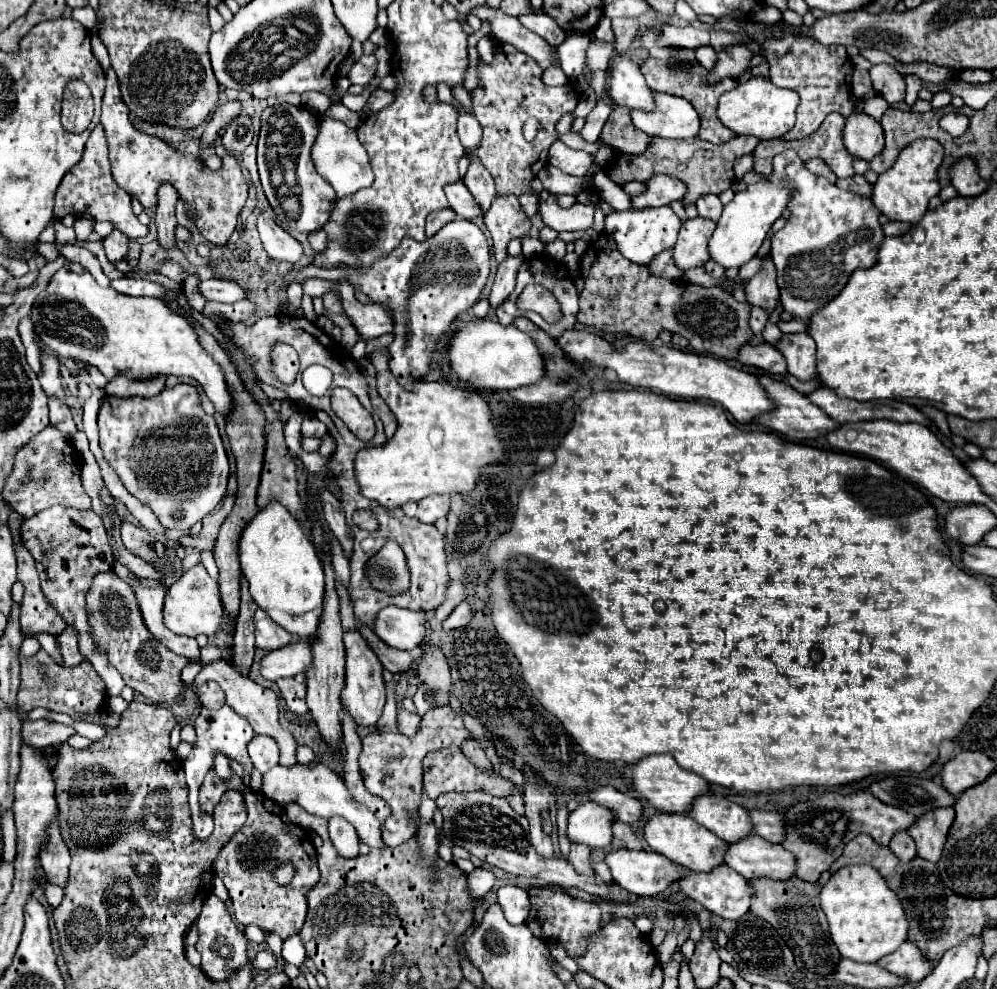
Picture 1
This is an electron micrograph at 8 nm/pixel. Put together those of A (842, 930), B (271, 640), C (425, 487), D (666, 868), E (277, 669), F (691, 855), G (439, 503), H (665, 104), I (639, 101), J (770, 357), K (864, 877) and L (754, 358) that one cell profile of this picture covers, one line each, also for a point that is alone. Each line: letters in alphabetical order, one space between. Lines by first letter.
A K
B
C
D
E
F
G
H
I
J L

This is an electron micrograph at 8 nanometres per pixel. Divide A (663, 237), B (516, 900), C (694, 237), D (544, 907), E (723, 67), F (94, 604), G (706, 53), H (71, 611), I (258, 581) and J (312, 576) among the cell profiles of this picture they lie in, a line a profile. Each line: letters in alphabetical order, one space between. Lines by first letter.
A
B
C
D
E
F
G
H
I J

